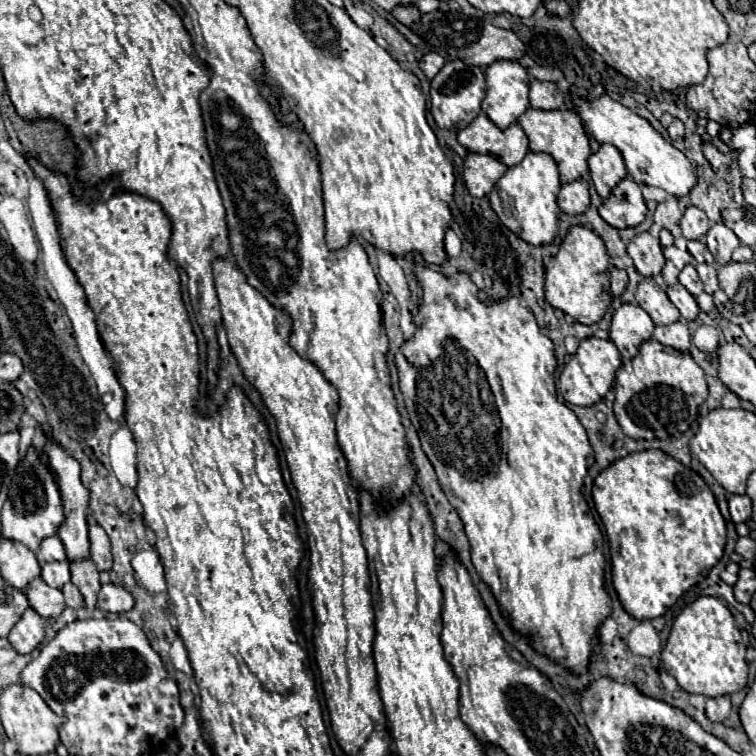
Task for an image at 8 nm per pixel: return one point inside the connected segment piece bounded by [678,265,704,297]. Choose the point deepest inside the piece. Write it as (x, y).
(688, 278)

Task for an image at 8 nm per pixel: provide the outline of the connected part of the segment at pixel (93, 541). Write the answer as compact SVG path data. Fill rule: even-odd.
M90 525L90 555L96 563L98 571L112 569L112 553L110 553L110 539L100 525Z

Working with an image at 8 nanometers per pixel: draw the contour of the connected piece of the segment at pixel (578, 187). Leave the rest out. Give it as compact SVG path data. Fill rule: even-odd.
M576 179L572 183L564 183L558 193L558 207L562 213L578 215L584 213L590 205L588 185L582 179Z

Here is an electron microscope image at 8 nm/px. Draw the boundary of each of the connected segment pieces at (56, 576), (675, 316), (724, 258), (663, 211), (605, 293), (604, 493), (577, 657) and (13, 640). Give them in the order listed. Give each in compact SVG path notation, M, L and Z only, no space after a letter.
M60 561L60 563L46 563L42 567L42 579L54 587L54 589L62 589L64 583L70 581L70 569L68 569L68 561Z
M646 277L642 283L638 283L636 301L652 317L654 325L668 325L680 319L680 311L672 305L666 291L658 289L652 277Z
M716 223L706 233L706 245L714 255L714 261L724 267L732 261L732 253L740 245L740 241L724 223Z
M670 197L662 203L658 203L656 213L654 213L654 223L662 229L668 229L678 239L680 237L680 225L678 225L680 217L682 217L682 211L678 207L678 199Z
M572 225L550 269L546 271L546 301L554 309L568 313L570 317L574 317L584 325L600 321L612 303L608 267L610 267L610 257L606 253L604 239L588 227Z
M664 451L630 453L606 467L592 487L610 541L612 583L624 609L644 621L664 615L720 561L726 523L704 479Z
M416 263L414 275L422 287L422 301L414 305L412 319L416 331L410 339L406 339L396 351L396 367L400 371L400 391L404 395L404 403L410 415L412 425L418 431L422 441L422 449L428 455L434 471L438 475L438 483L444 489L452 507L460 513L464 523L466 537L470 541L472 563L480 577L490 585L494 597L498 599L502 611L508 615L514 629L530 635L536 651L548 655L552 661L560 663L566 669L582 673L592 655L592 645L596 639L596 631L600 621L610 613L610 597L604 591L604 555L602 555L602 533L590 513L590 507L582 495L582 479L588 473L588 457L594 457L586 431L572 409L556 399L554 387L554 371L556 371L556 355L554 343L542 333L534 313L518 299L518 297L502 297L500 301L482 301L480 289L474 285L466 271L458 271L458 277L446 277L440 271L428 269L426 265Z
M26 609L20 621L8 633L10 645L22 655L36 649L42 639L44 639L44 619L34 609Z

